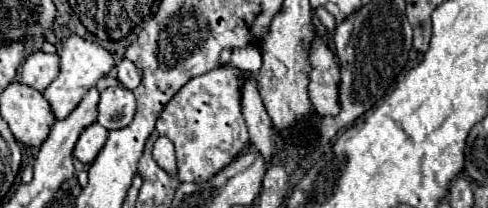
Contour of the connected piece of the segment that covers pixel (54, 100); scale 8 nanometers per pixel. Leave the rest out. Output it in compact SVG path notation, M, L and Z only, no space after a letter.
M73 35L69 37L61 51L59 51L59 57L61 57L61 65L59 65L59 75L55 77L55 81L43 91L43 97L47 99L47 103L51 105L51 111L53 111L53 117L59 121L59 119L65 119L75 107L77 103L83 99L83 95L95 87L95 83L107 75L111 71L111 67L115 65L115 57L105 51L103 47L99 47L97 43L87 43L85 39Z

